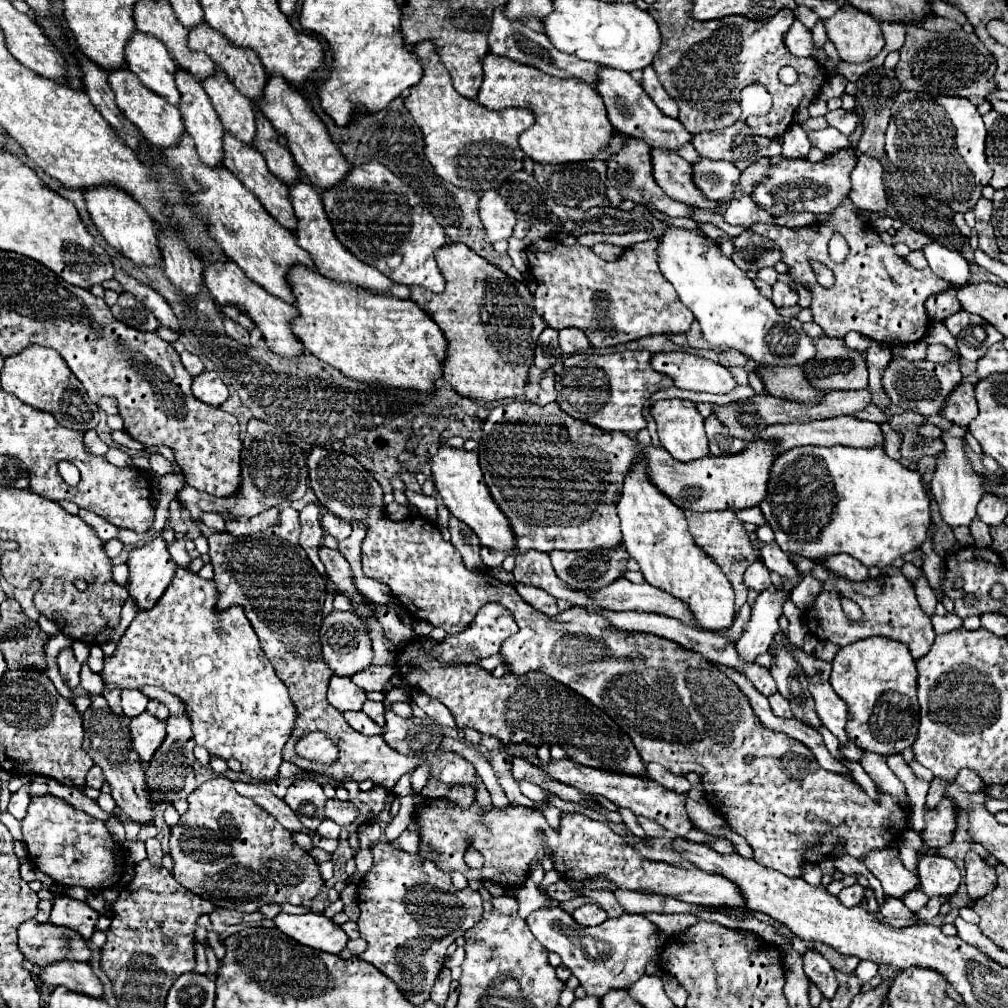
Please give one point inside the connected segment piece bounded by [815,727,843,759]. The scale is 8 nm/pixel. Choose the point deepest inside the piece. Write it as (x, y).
(831, 741)

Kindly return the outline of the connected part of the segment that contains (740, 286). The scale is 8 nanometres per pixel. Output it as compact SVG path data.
M669 225L669 229L659 237L657 247L657 263L665 279L677 289L681 303L685 303L693 313L695 319L701 323L703 335L711 345L727 345L737 351L741 351L745 357L751 357L757 363L769 363L769 365L805 365L813 355L805 355L805 351L811 347L813 341L803 331L801 323L791 317L783 317L777 313L777 307L769 299L765 299L753 281L737 269L737 265L725 257L719 249L719 243L703 235L699 229L685 229Z

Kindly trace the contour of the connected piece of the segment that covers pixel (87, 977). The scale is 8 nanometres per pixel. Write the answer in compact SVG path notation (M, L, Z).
M55 961L47 967L41 967L37 971L39 979L53 991L55 987L63 985L69 991L83 993L89 997L101 997L103 995L103 985L101 981L93 975L91 967L87 963L77 963L77 961Z

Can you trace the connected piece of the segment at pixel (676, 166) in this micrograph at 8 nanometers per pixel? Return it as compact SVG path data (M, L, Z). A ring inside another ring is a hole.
M651 149L651 165L655 183L675 201L685 205L695 205L705 211L715 211L717 203L709 203L709 199L701 199L701 191L693 187L691 181L691 163L679 157L675 151L669 149Z

